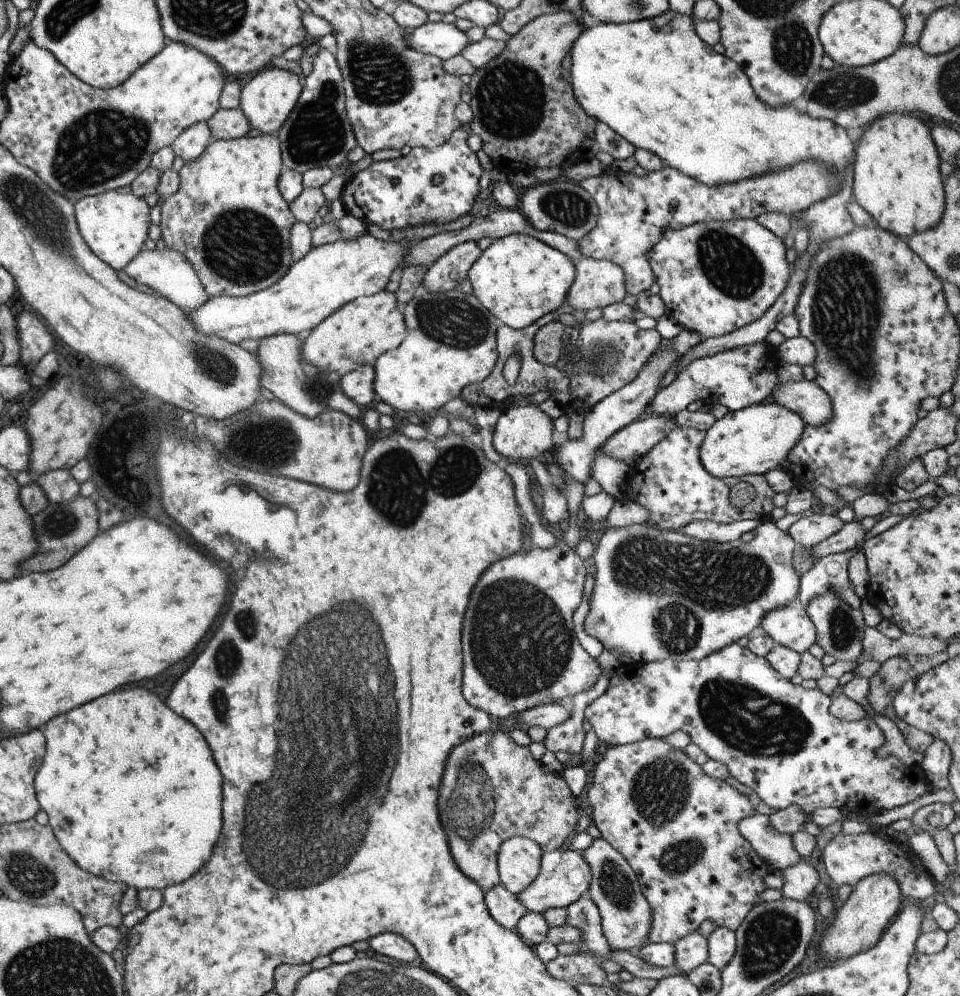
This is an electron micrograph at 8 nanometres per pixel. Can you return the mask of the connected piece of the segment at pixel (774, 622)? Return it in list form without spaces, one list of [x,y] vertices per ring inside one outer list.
[[[792,600],[790,604],[786,604],[784,608],[776,608],[776,610],[770,610],[766,614],[765,618],[761,620],[761,627],[759,631],[768,634],[772,638],[772,641],[777,644],[782,644],[798,654],[803,654],[808,651],[809,648],[816,643],[816,630],[812,620],[806,614],[804,604],[800,600]]]

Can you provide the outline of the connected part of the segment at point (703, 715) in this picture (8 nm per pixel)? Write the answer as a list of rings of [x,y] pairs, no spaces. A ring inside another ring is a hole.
[[[733,643],[720,648],[720,650],[714,650],[712,654],[708,654],[702,660],[631,661],[630,663],[622,664],[616,668],[614,676],[609,679],[606,692],[584,710],[584,718],[592,725],[592,734],[608,745],[633,744],[648,738],[665,739],[674,732],[686,732],[690,736],[691,743],[696,744],[709,759],[724,764],[728,768],[730,776],[738,783],[751,788],[754,791],[752,798],[756,802],[762,801],[775,811],[786,809],[790,806],[800,806],[804,810],[804,816],[806,816],[803,826],[813,820],[812,814],[816,809],[835,807],[843,813],[861,816],[875,815],[881,810],[892,810],[893,808],[910,804],[910,802],[914,802],[932,790],[929,781],[919,766],[906,766],[896,756],[885,755],[882,752],[881,749],[884,742],[886,742],[886,738],[884,738],[882,730],[872,720],[864,718],[858,721],[840,721],[829,713],[830,706],[831,698],[823,694],[819,689],[806,690],[801,685],[792,684],[791,680],[780,676],[765,657],[755,656],[747,647],[742,648],[740,644]]]

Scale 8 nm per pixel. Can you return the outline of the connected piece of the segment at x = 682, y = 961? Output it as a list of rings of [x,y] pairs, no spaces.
[[[695,931],[675,943],[676,964],[684,974],[690,975],[698,966],[708,963],[708,940]]]

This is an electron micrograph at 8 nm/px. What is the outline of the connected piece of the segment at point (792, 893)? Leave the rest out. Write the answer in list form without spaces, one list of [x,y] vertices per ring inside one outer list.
[[[809,859],[798,862],[794,866],[788,866],[779,872],[784,882],[781,889],[783,896],[791,900],[806,900],[814,894],[816,886],[820,882],[819,874],[810,864]]]

